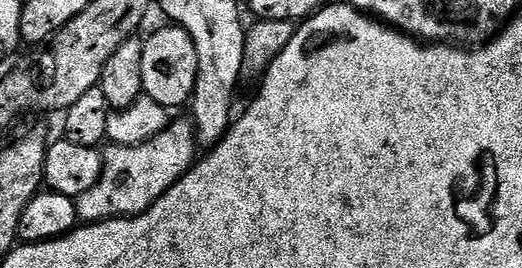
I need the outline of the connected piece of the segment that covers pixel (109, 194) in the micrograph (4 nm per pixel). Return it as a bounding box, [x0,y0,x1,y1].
[76,119,196,224]

